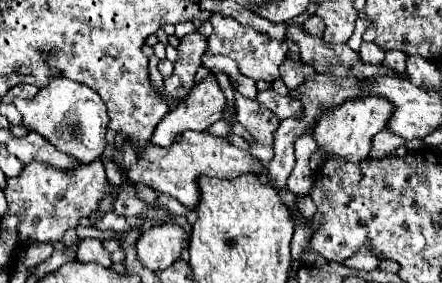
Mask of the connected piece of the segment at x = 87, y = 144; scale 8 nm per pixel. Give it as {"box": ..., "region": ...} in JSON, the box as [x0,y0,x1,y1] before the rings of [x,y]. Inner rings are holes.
{"box":[16,78,108,164],"region":[[[54,78],[32,100],[16,100],[16,108],[22,114],[26,128],[42,134],[60,152],[76,158],[82,164],[90,164],[102,156],[106,148],[104,134],[108,126],[108,112],[106,104],[92,88],[68,78]]]}

